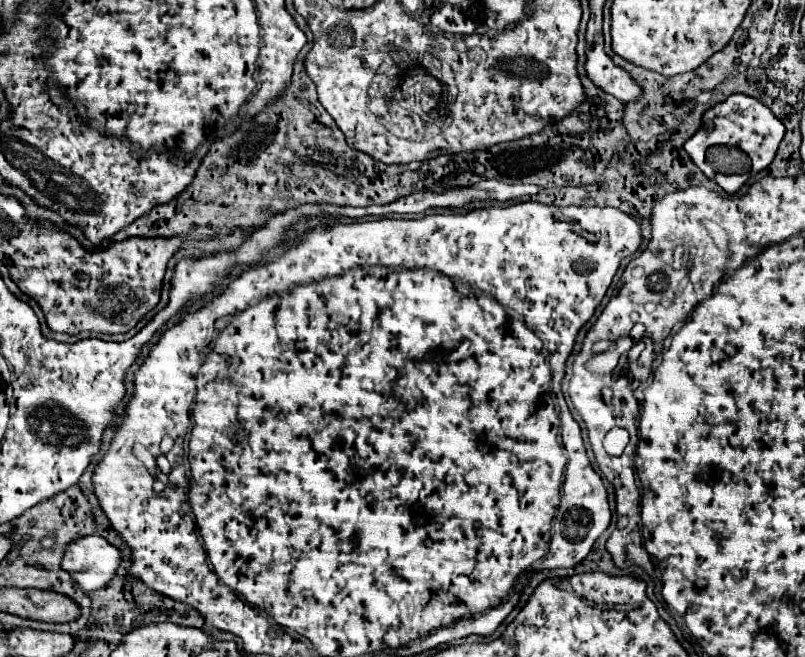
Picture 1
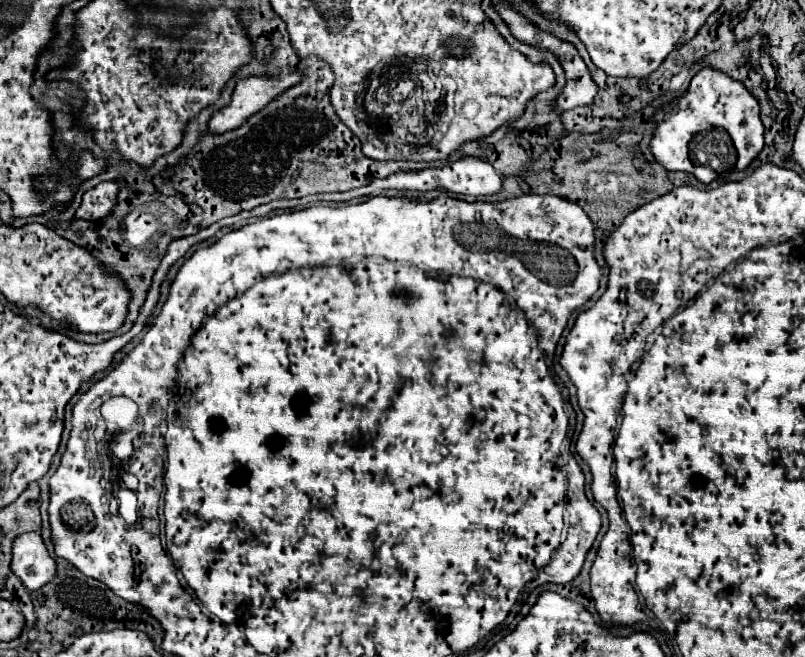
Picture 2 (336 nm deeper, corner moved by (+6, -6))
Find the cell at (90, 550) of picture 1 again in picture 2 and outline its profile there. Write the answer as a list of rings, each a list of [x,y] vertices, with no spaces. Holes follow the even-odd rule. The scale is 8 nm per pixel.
[[[22,533],[12,543],[12,573],[26,585],[28,591],[36,591],[56,575],[56,563],[48,555],[48,549],[38,533]]]

